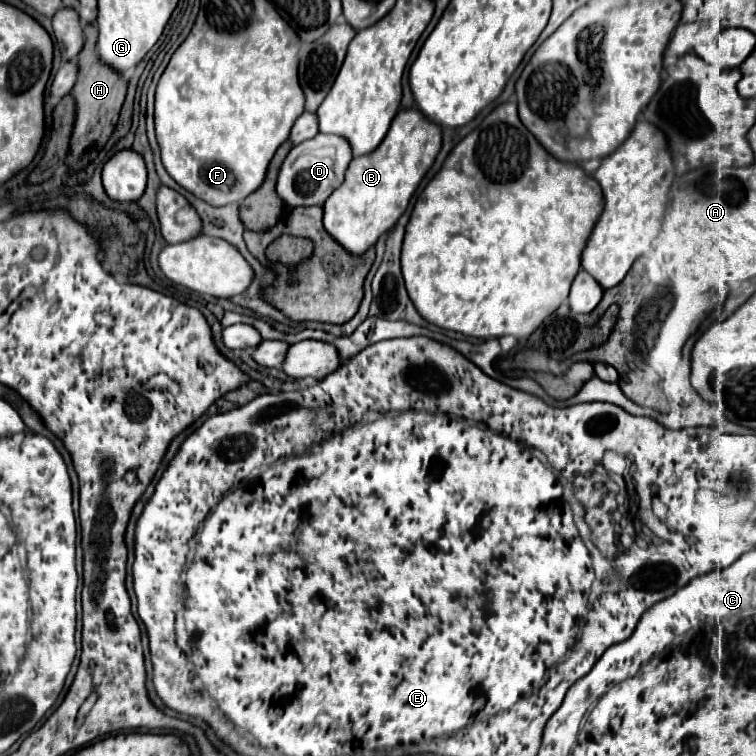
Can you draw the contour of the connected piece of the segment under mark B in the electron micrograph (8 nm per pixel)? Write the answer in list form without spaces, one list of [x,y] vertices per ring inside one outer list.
[[[417,109],[399,111],[389,127],[385,141],[379,149],[369,155],[351,161],[345,183],[335,189],[329,201],[323,205],[325,231],[339,243],[347,253],[363,255],[377,239],[389,233],[399,217],[405,213],[415,189],[433,165],[441,149],[441,129],[425,121]]]

